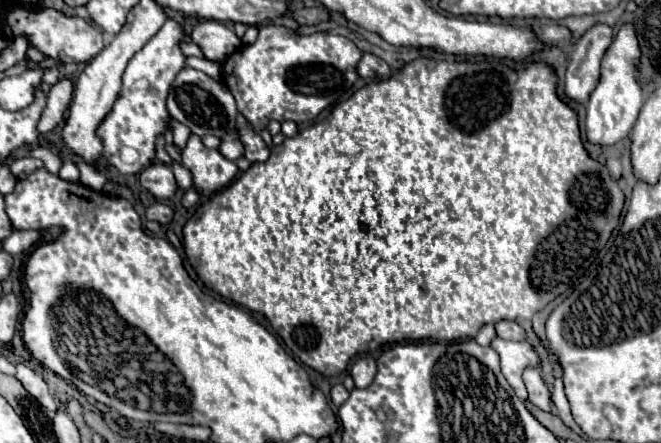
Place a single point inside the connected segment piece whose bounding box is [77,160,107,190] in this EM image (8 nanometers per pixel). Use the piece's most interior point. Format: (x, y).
(90, 177)

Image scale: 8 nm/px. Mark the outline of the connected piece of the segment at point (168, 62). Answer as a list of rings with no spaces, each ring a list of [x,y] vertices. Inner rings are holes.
[[[167,18],[161,30],[129,60],[123,74],[121,96],[113,104],[113,110],[107,114],[107,118],[99,124],[97,134],[103,140],[103,160],[115,166],[121,174],[137,174],[155,158],[155,138],[157,134],[165,132],[165,124],[169,122],[169,112],[165,106],[167,92],[171,88],[175,74],[183,70],[187,60],[179,46],[183,36],[183,26],[177,20]],[[125,146],[137,150],[139,154],[139,158],[131,164],[121,160],[121,148]]]

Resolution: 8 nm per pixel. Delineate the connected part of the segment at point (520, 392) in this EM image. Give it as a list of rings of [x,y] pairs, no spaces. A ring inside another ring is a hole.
[[[495,338],[491,346],[501,356],[501,372],[511,384],[511,388],[521,400],[527,400],[527,390],[525,390],[521,374],[527,366],[535,366],[535,348],[531,346],[529,340],[511,342],[503,338]]]

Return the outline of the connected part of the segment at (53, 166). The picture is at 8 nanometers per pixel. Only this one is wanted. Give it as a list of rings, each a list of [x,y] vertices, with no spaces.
[[[43,148],[43,162],[45,162],[45,168],[49,174],[57,174],[59,168],[63,166],[63,158],[53,154],[49,148]]]

